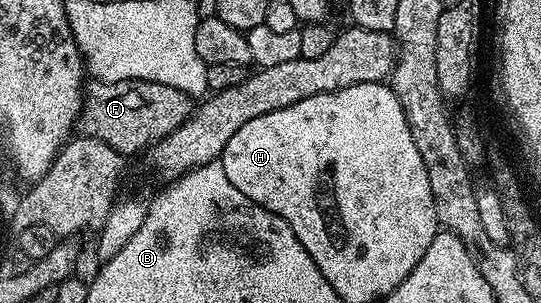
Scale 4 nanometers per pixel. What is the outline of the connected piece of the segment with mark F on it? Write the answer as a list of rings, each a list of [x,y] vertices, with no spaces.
[[[123,80],[122,82],[90,81],[83,91],[81,115],[76,129],[86,138],[103,140],[123,156],[148,151],[153,143],[179,128],[193,114],[194,99],[171,84]]]

